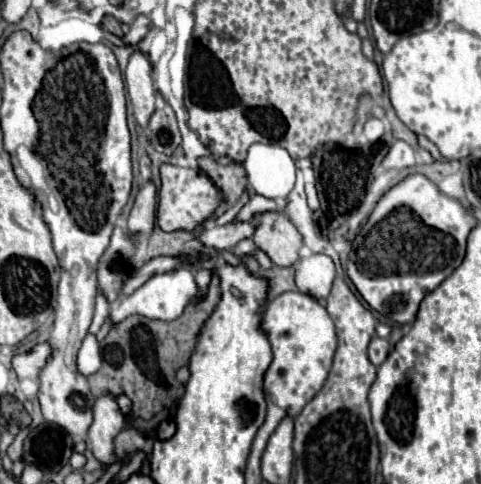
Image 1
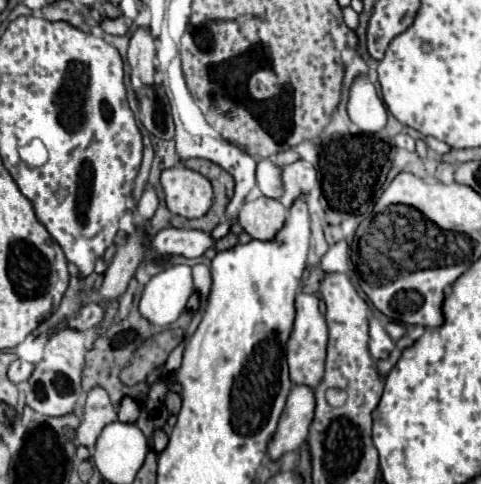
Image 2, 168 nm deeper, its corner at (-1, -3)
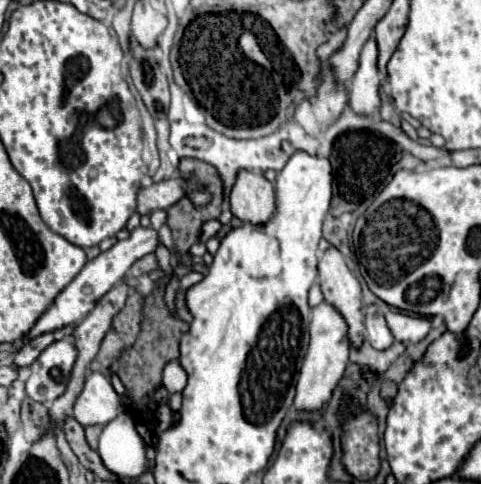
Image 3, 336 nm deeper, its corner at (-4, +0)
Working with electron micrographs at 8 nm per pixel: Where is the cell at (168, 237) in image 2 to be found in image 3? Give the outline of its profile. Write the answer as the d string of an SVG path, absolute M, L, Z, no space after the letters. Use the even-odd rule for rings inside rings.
M138 227L138 229L132 231L132 235L128 239L118 241L112 249L108 249L108 251L100 253L96 259L88 261L86 267L72 279L72 283L66 289L62 289L58 293L58 297L54 299L54 303L40 315L40 319L36 321L36 325L22 339L30 341L30 339L34 339L34 337L38 337L42 333L58 331L58 329L68 327L68 325L78 325L94 309L96 301L100 297L104 297L116 283L120 283L120 279L128 273L128 269L132 267L132 263L138 261L140 257L148 255L148 253L154 253L154 249L158 247L158 243L160 241L158 241L156 229L152 229L152 227L148 227L148 229Z

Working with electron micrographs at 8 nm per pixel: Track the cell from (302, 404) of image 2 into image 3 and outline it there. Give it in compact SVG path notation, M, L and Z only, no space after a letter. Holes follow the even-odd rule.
M322 301L320 305L316 305L312 309L310 347L306 351L298 387L296 387L296 399L294 399L296 409L308 409L308 411L320 409L332 397L332 391L336 389L338 381L344 375L344 369L348 363L348 353L350 353L350 341L348 341L346 321L334 305L328 305L326 301Z

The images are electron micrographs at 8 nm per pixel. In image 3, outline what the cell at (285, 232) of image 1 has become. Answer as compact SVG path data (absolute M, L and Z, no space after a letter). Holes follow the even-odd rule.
M240 169L230 191L232 213L244 221L262 225L274 215L274 185L262 173Z

